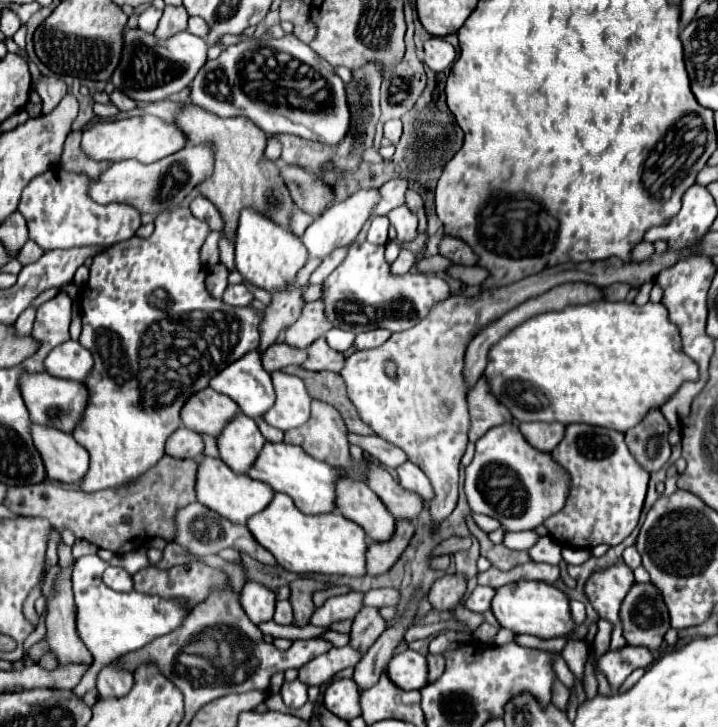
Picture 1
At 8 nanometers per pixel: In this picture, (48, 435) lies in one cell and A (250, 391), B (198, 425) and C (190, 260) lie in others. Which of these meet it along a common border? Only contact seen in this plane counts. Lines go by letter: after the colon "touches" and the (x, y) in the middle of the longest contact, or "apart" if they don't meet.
A: apart
B: apart
C: touches (88, 455)

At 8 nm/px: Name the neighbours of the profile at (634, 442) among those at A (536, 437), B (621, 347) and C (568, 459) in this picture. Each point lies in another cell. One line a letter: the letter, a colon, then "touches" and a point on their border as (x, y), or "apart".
A: apart
B: touches (641, 419)
C: touches (633, 457)

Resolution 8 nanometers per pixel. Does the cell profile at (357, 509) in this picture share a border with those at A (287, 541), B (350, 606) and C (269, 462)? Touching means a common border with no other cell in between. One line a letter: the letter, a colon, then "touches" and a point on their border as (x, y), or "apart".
A: touches (354, 523)
B: apart
C: touches (336, 484)

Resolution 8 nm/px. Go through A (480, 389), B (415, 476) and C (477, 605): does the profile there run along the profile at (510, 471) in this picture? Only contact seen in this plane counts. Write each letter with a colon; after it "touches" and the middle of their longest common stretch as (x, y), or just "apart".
A: touches (490, 428)
B: apart
C: apart

